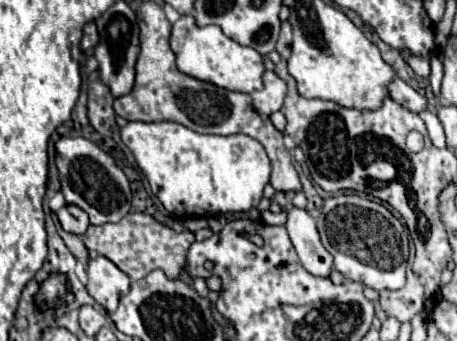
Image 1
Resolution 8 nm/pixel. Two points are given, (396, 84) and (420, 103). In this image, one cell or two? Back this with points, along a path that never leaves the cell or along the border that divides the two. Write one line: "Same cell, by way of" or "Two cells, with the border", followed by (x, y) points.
Same cell, by way of (408, 94)

